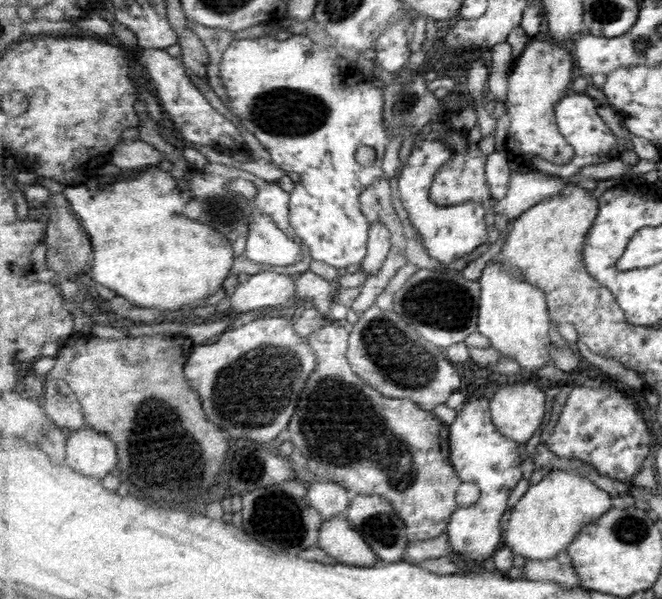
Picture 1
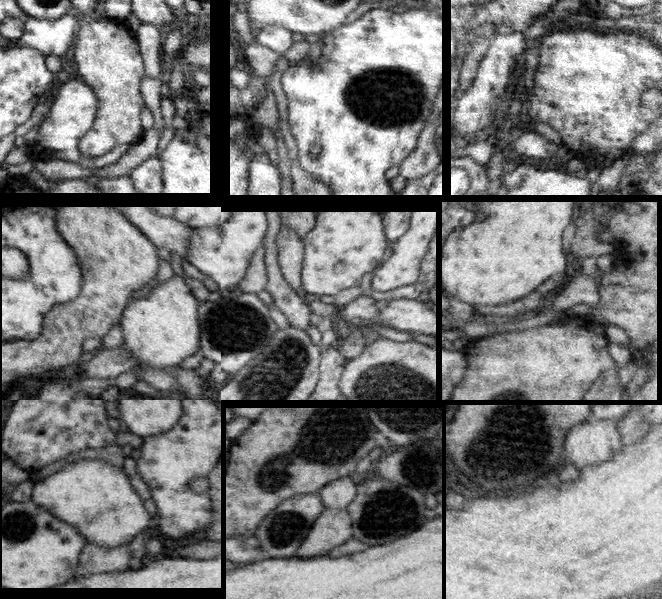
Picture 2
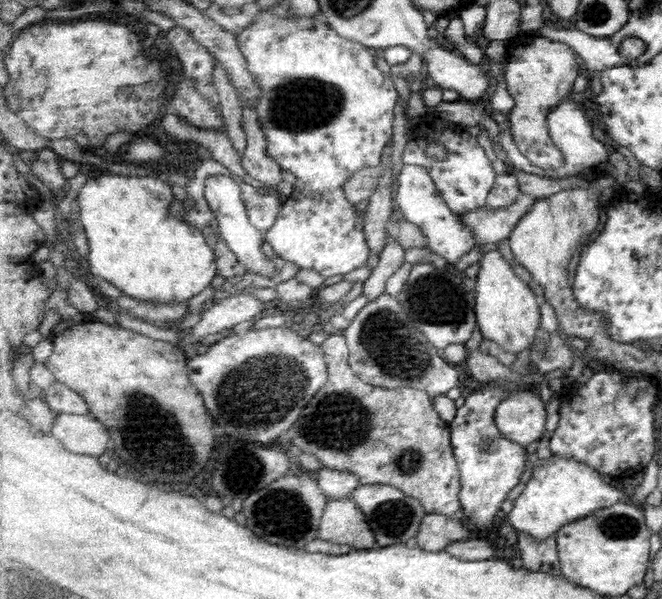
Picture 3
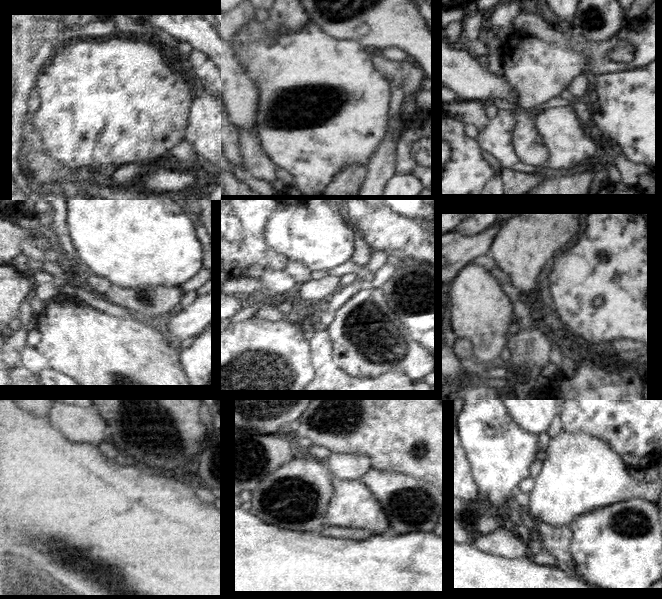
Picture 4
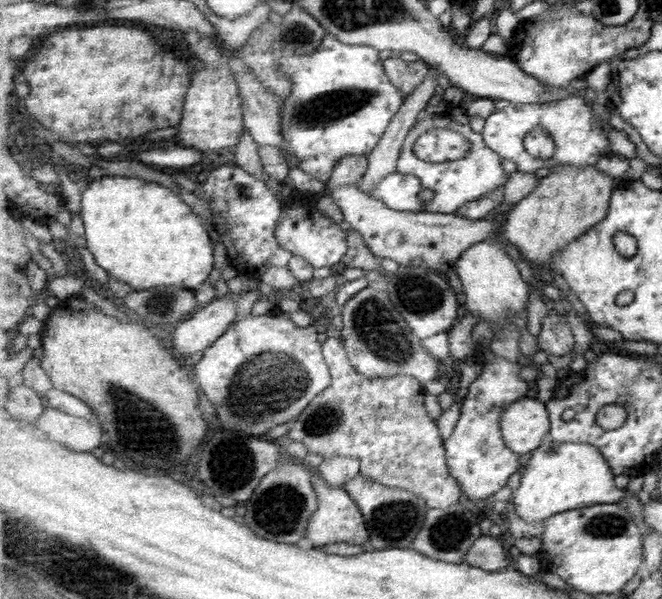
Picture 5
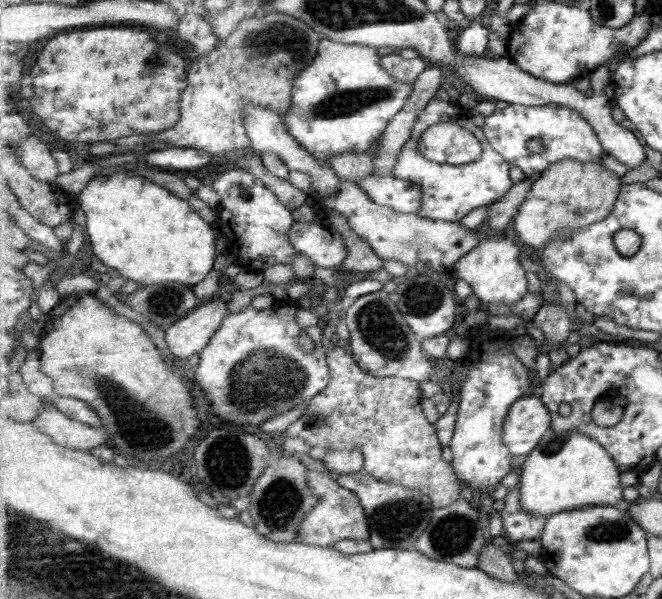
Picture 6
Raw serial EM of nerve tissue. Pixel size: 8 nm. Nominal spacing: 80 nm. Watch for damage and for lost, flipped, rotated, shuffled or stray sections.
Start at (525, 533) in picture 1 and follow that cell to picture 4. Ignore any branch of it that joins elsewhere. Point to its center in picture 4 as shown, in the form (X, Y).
(579, 473)

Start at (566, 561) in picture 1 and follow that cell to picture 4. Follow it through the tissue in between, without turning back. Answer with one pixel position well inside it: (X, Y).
(558, 541)

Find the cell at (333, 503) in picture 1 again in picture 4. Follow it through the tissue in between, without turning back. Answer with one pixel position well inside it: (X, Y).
(350, 467)

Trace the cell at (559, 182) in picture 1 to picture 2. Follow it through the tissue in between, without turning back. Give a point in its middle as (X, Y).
(161, 231)

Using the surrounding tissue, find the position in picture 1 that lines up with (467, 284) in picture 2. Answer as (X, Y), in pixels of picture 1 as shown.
(196, 276)

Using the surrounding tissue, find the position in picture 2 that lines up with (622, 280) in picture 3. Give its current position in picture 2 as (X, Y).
(33, 279)

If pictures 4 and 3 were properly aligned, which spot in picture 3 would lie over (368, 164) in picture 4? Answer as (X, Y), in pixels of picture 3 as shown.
(376, 162)

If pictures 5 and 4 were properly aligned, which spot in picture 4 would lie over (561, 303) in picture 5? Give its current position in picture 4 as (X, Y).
(539, 310)

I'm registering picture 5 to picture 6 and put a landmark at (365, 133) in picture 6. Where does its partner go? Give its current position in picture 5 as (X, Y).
(365, 132)

